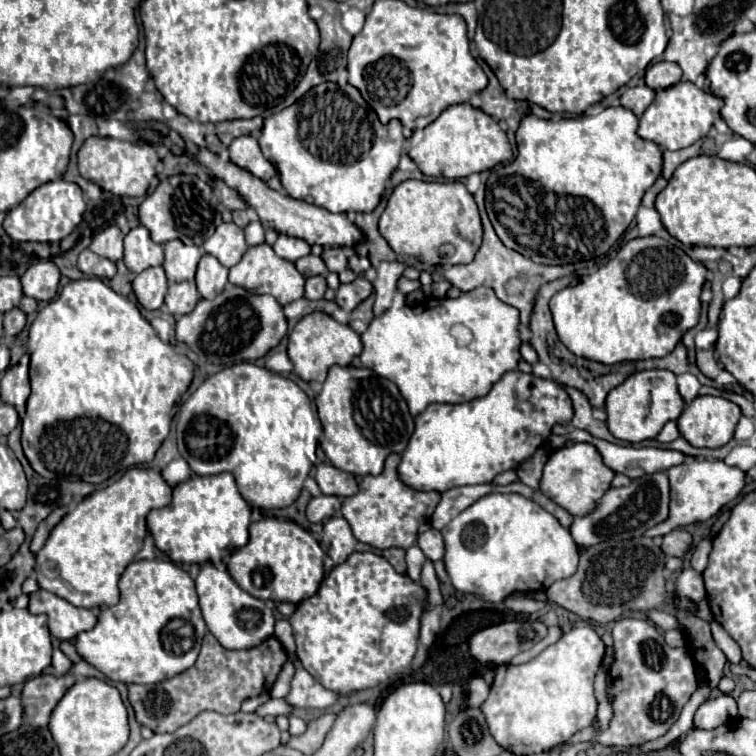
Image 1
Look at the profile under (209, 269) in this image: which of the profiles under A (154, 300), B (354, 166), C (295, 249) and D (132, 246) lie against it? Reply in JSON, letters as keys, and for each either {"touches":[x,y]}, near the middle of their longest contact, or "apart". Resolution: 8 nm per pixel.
{"A":"apart","B":"apart","C":"apart","D":"apart"}

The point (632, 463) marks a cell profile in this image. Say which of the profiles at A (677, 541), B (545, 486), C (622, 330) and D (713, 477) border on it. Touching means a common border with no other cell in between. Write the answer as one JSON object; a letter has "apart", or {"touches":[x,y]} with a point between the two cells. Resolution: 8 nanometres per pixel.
{"A":"apart","B":{"touches":[598,452]},"C":"apart","D":{"touches":[677,465]}}

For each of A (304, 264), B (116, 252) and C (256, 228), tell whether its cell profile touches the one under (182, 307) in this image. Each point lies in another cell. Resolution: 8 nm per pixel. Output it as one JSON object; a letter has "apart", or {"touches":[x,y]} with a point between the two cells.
{"A":"apart","B":"apart","C":"apart"}

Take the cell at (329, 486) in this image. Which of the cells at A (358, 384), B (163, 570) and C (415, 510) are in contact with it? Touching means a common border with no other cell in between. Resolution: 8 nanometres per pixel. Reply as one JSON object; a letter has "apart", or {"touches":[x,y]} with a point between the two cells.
{"A":{"touches":[342,470]},"B":"apart","C":{"touches":[356,491]}}

